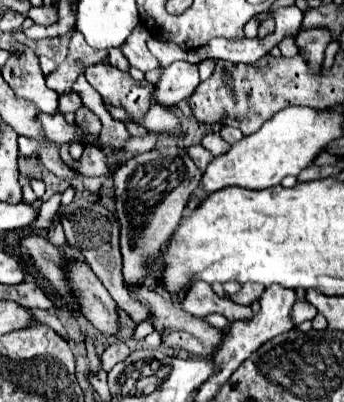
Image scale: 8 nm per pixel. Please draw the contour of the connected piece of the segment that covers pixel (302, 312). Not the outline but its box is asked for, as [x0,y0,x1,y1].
[294,300,318,324]

